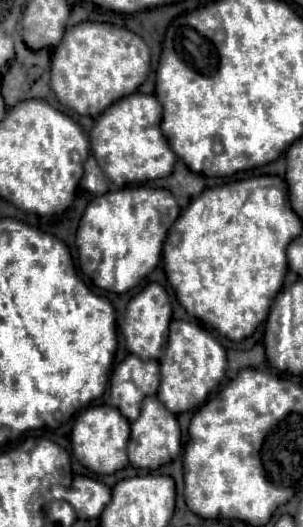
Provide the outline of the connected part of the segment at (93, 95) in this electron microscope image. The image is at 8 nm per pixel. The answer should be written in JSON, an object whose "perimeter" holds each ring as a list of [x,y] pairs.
{"perimeter":[[[83,21],[67,27],[51,57],[51,89],[59,103],[79,115],[97,117],[107,105],[139,89],[149,73],[149,47],[125,27],[111,23]]]}

